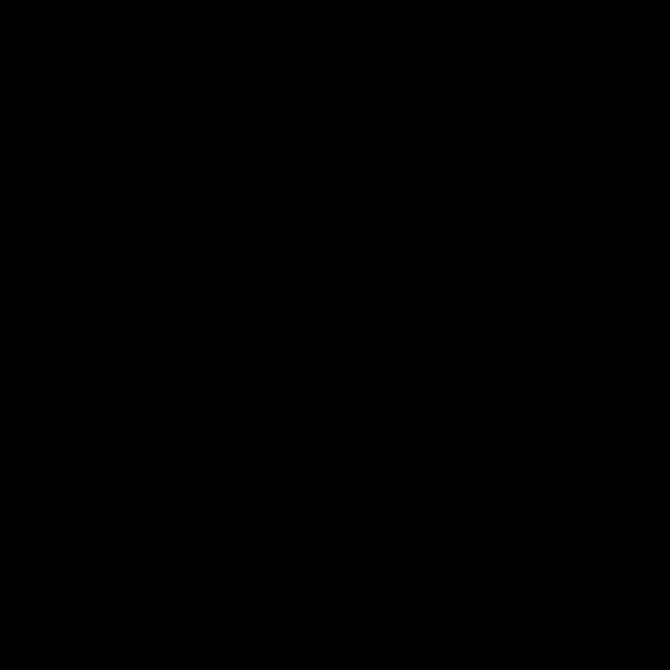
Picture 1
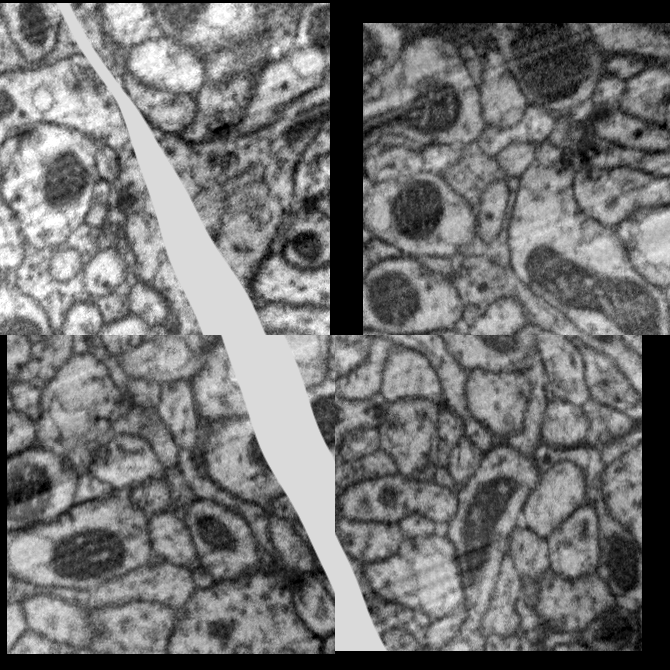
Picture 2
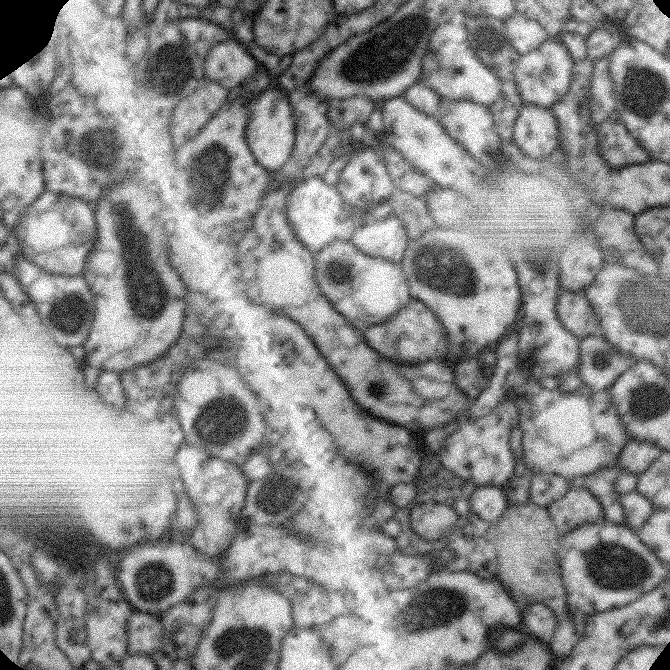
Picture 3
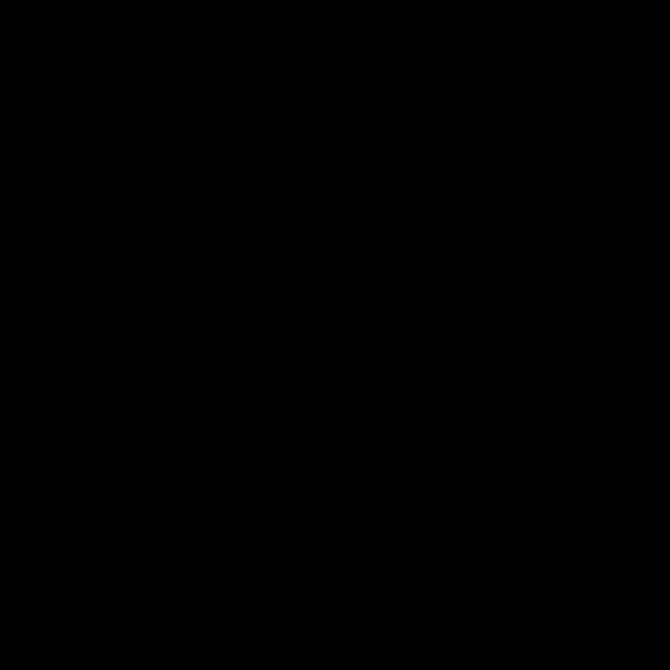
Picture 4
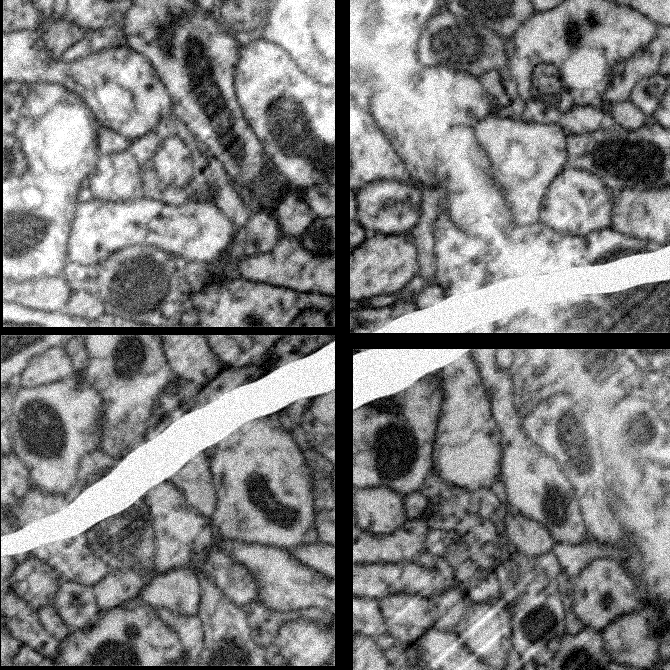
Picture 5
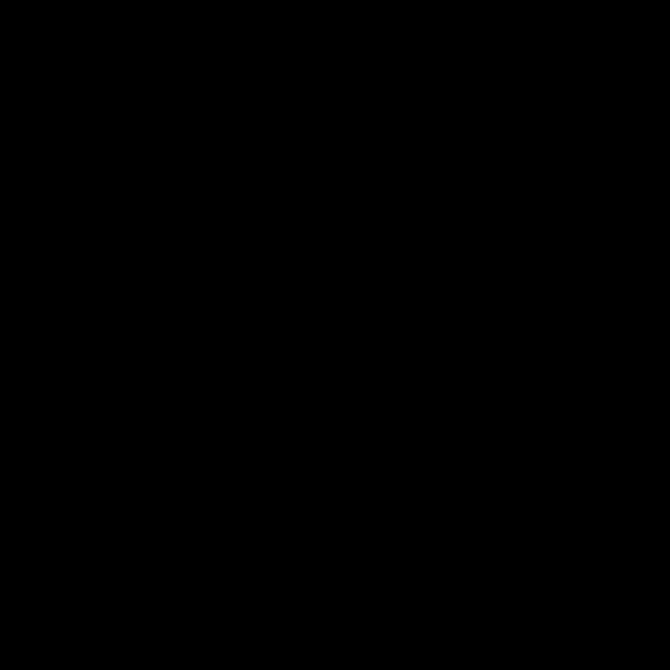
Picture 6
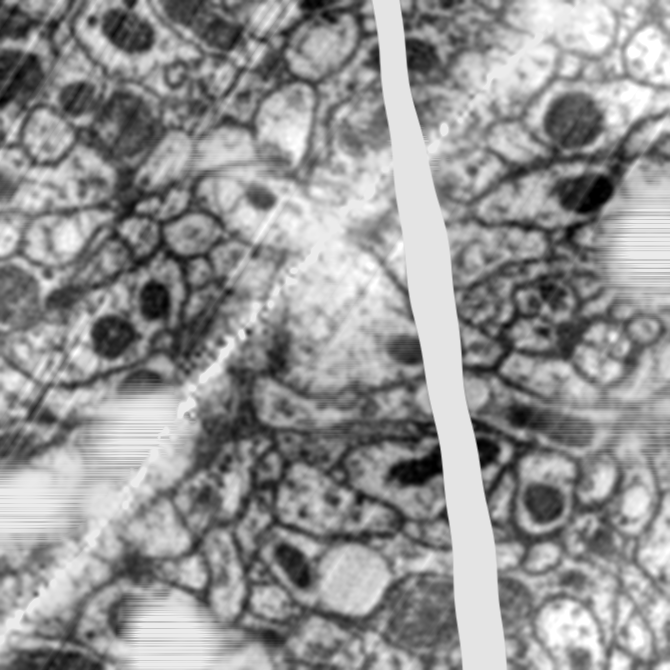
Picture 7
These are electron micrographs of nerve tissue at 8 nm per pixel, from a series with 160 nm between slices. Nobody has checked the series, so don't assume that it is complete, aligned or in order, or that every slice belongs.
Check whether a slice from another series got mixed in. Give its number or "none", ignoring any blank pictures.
none

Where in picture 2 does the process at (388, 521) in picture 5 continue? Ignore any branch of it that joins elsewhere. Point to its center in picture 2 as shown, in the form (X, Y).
(365, 382)

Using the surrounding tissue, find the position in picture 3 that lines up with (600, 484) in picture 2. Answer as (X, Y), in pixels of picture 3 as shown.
(245, 2)

